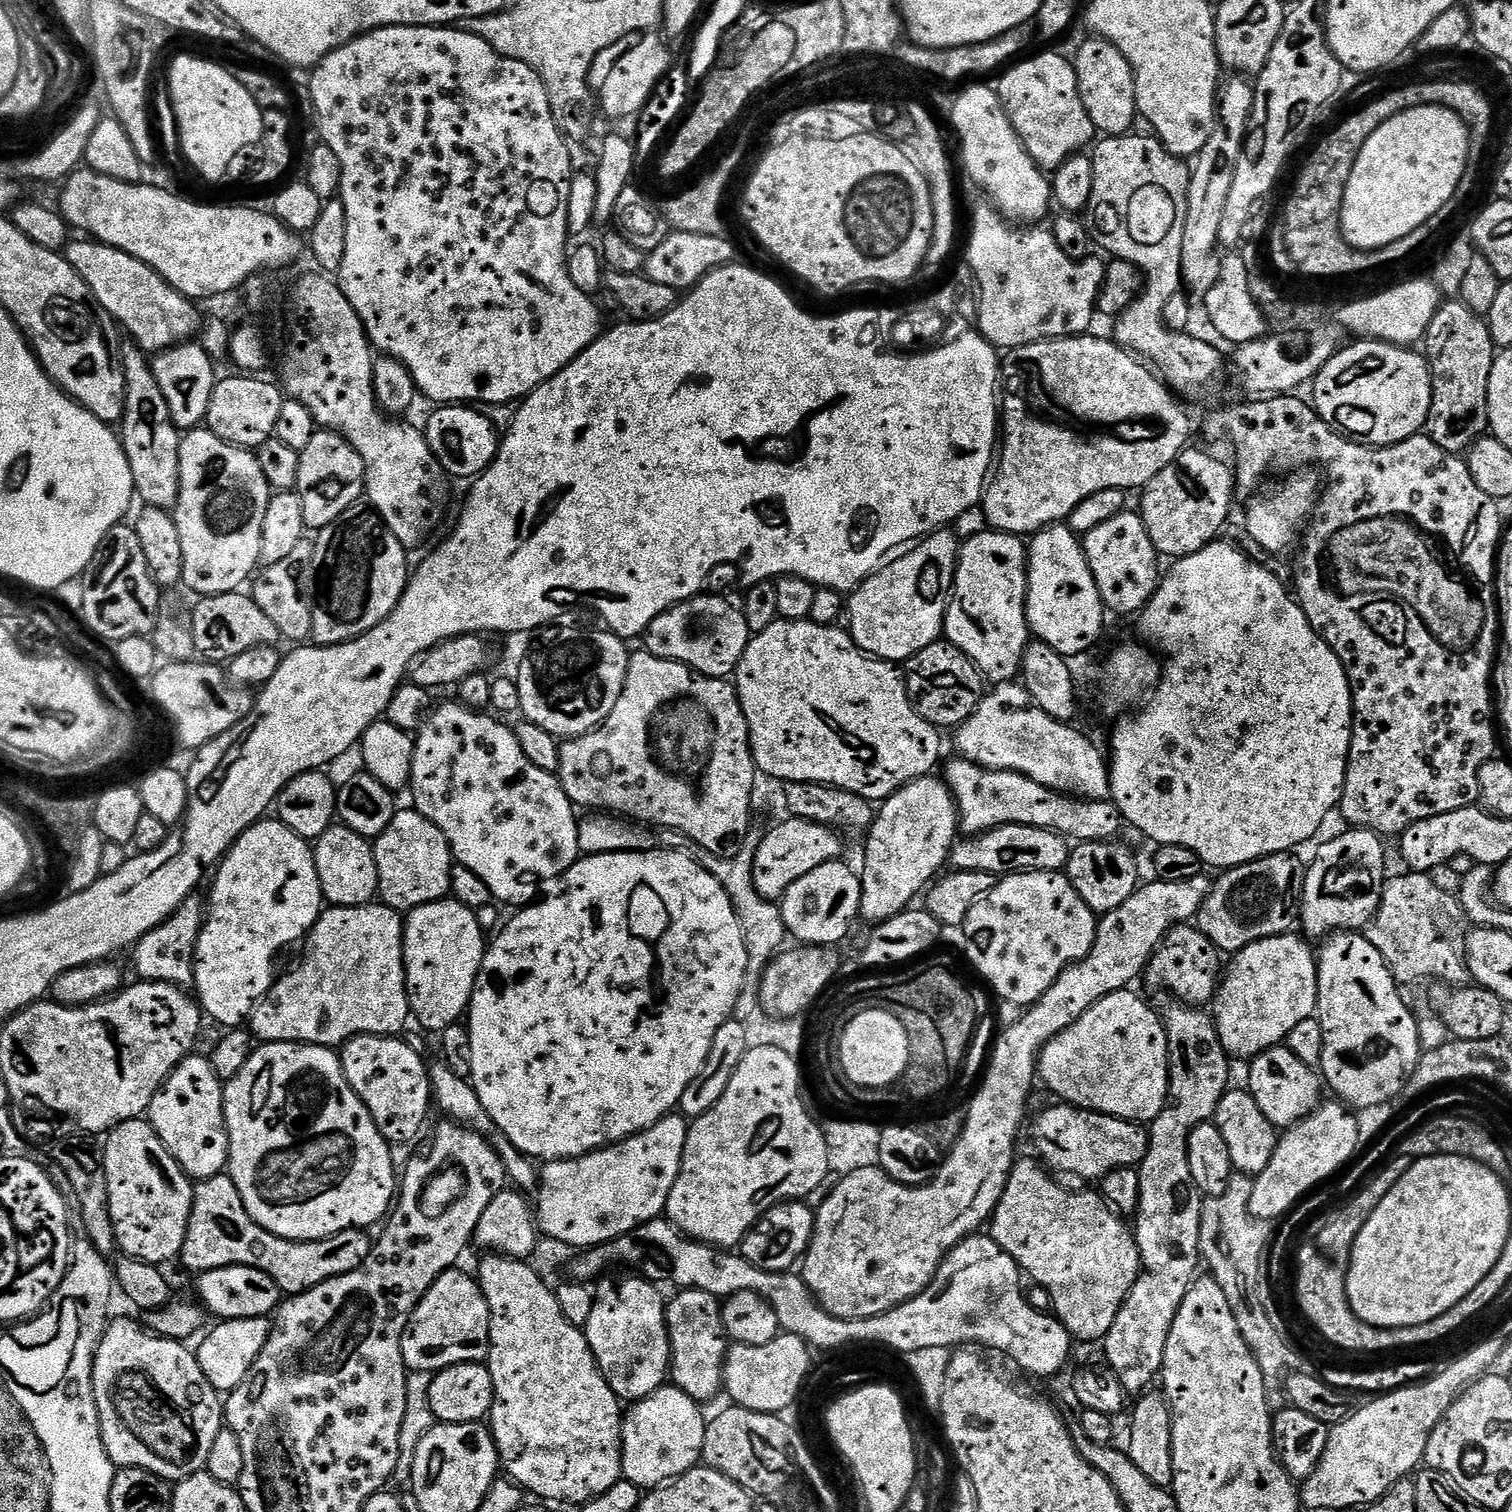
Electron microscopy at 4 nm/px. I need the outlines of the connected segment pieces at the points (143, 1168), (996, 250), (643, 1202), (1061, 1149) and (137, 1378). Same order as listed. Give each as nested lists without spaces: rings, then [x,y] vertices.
[[[147,1119],[127,1120],[107,1133],[108,1140],[102,1144],[102,1159],[106,1170],[110,1218],[114,1226],[117,1249],[125,1256],[132,1256],[147,1264],[164,1266],[167,1260],[179,1257],[192,1213],[193,1181],[178,1166],[178,1162],[162,1146],[158,1134]]]
[[[983,202],[972,212],[972,233],[968,236],[968,255],[966,261],[973,271],[973,276],[976,279],[975,291],[980,298],[980,328],[979,335],[985,340],[990,341],[997,350],[1011,350],[1020,348],[1023,344],[1033,344],[1039,340],[1056,340],[1059,336],[1083,336],[1089,331],[1088,328],[1092,324],[1092,315],[1095,317],[1098,312],[1098,301],[1100,298],[1100,288],[1104,284],[1104,270],[1106,267],[1105,261],[1099,260],[1095,254],[1089,254],[1083,260],[1072,260],[1058,246],[1058,242],[1053,238],[1051,231],[1040,229],[1040,226],[1024,226],[1020,232],[1012,232],[1013,225],[1009,223],[1005,217],[1001,216],[996,211],[991,203]]]
[[[673,1114],[663,1116],[654,1126],[650,1126],[630,1138],[620,1140],[616,1144],[609,1144],[607,1148],[600,1148],[596,1152],[588,1152],[585,1156],[576,1156],[572,1160],[553,1160],[545,1163],[542,1171],[539,1173],[538,1197],[540,1196],[540,1201],[535,1201],[534,1204],[534,1215],[539,1231],[545,1237],[558,1239],[560,1242],[568,1244],[573,1250],[587,1250],[596,1247],[597,1244],[604,1244],[607,1240],[617,1240],[620,1236],[624,1236],[628,1232],[633,1232],[638,1226],[663,1217],[668,1206],[670,1190],[674,1186],[674,1182],[678,1178],[680,1167],[682,1166],[682,1154],[686,1146],[686,1138],[688,1137],[688,1125],[689,1121],[683,1115]]]
[[[1063,1102],[1057,1105],[1057,1108],[1046,1109],[1032,1128],[1036,1148],[1044,1155],[1043,1163],[1053,1173],[1069,1172],[1072,1176],[1085,1176],[1092,1180],[1096,1176],[1096,1168],[1100,1174],[1107,1174],[1118,1168],[1139,1165],[1143,1160],[1148,1149],[1148,1128],[1143,1123],[1119,1120]]]
[[[113,1319],[104,1331],[94,1358],[92,1381],[100,1415],[100,1437],[117,1469],[141,1468],[169,1482],[185,1480],[207,1469],[210,1450],[226,1424],[224,1404],[221,1393],[210,1386],[206,1374],[202,1374],[195,1351],[188,1346],[149,1331],[139,1319]]]

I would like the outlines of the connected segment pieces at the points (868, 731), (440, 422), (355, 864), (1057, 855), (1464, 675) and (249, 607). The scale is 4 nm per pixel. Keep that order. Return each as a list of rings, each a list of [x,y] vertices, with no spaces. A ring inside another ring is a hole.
[[[810,618],[807,620],[777,619],[766,630],[755,633],[749,639],[746,650],[738,662],[734,673],[736,693],[742,706],[742,714],[748,723],[748,740],[752,743],[752,761],[761,773],[773,776],[779,782],[810,782],[811,784],[826,784],[829,788],[841,788],[843,792],[853,792],[862,798],[873,802],[883,802],[893,796],[898,789],[904,788],[912,780],[935,773],[936,763],[940,760],[941,729],[931,724],[926,718],[916,713],[916,705],[908,696],[908,685],[895,663],[875,659],[860,651],[851,635],[843,627],[831,624],[816,624]]]
[[[440,406],[435,411],[436,413],[429,418],[428,425],[423,425],[422,431],[424,437],[428,439],[428,445],[437,462],[442,465],[444,471],[452,478],[461,476],[462,479],[471,481],[483,474],[491,466],[492,459],[495,458],[497,450],[500,449],[501,437],[498,432],[496,436],[495,426],[480,413],[483,411],[472,406]]]
[[[337,822],[330,830],[326,830],[326,834],[315,840],[312,857],[314,866],[318,870],[318,882],[322,886],[322,894],[329,905],[353,908],[371,904],[377,899],[380,890],[378,866],[374,862],[369,837],[354,834],[354,830]]]
[[[1007,824],[979,836],[965,835],[952,845],[950,864],[957,872],[978,870],[997,878],[1013,872],[1064,872],[1068,867],[1070,844],[1059,832],[1021,824]]]
[[[1285,394],[1283,396],[1269,396],[1267,398],[1252,398],[1247,402],[1249,404],[1232,404],[1229,408],[1224,408],[1221,412],[1216,412],[1208,420],[1208,432],[1212,436],[1225,436],[1230,443],[1236,447],[1236,456],[1240,459],[1240,465],[1237,463],[1234,468],[1237,489],[1242,493],[1255,493],[1260,483],[1264,480],[1264,475],[1275,466],[1278,471],[1284,472],[1280,474],[1292,474],[1297,470],[1303,469],[1304,464],[1321,464],[1322,467],[1328,468],[1328,489],[1323,489],[1322,495],[1319,497],[1316,511],[1311,517],[1310,523],[1307,525],[1306,531],[1302,536],[1302,543],[1299,545],[1296,556],[1296,588],[1294,587],[1294,596],[1298,601],[1300,608],[1306,614],[1306,618],[1310,622],[1310,626],[1314,626],[1314,630],[1321,638],[1329,644],[1334,650],[1334,654],[1338,654],[1338,658],[1342,662],[1342,666],[1348,675],[1348,685],[1352,687],[1352,741],[1350,742],[1350,754],[1348,755],[1348,769],[1346,770],[1346,782],[1344,789],[1340,795],[1338,805],[1338,816],[1345,820],[1345,825],[1352,828],[1368,828],[1370,831],[1379,834],[1381,837],[1398,838],[1410,826],[1414,826],[1414,822],[1422,822],[1426,818],[1438,818],[1438,814],[1450,814],[1454,810],[1462,810],[1463,808],[1471,808],[1480,799],[1480,787],[1478,786],[1478,774],[1482,770],[1482,766],[1486,766],[1486,762],[1493,759],[1496,748],[1496,732],[1498,736],[1498,724],[1494,719],[1494,665],[1498,660],[1498,549],[1501,547],[1500,541],[1500,508],[1501,505],[1494,499],[1490,498],[1490,494],[1484,493],[1478,486],[1478,482],[1474,482],[1474,474],[1470,474],[1468,469],[1468,461],[1463,455],[1443,452],[1438,446],[1438,442],[1434,442],[1432,437],[1427,434],[1417,434],[1406,438],[1397,444],[1391,444],[1385,448],[1373,448],[1367,444],[1357,444],[1355,440],[1350,440],[1346,436],[1334,431],[1325,420],[1316,412],[1315,407],[1307,399],[1299,400],[1299,395]]]
[[[243,591],[227,592],[217,596],[197,599],[192,608],[194,622],[194,646],[197,653],[208,662],[227,662],[238,658],[243,652],[255,652],[276,646],[282,637],[278,626],[258,610],[251,595]],[[204,655],[204,656],[203,656]]]

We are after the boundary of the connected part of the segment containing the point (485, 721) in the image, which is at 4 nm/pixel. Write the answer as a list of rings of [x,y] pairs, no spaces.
[[[459,702],[439,704],[431,709],[414,736],[411,807],[446,834],[453,861],[461,868],[474,870],[474,874],[490,886],[493,901],[527,906],[541,895],[540,887],[547,880],[559,880],[581,859],[577,809],[559,779],[553,773],[538,770],[538,766],[522,754],[515,731],[507,728],[503,719]]]

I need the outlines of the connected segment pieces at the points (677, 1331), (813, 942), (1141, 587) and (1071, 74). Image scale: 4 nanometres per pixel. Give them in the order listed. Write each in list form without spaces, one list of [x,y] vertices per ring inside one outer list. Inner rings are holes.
[[[685,1288],[666,1304],[668,1341],[672,1351],[670,1380],[687,1396],[697,1402],[712,1401],[724,1388],[724,1360],[728,1357],[730,1341],[722,1322],[719,1299],[702,1290]]]
[[[843,859],[826,862],[785,890],[779,901],[780,913],[793,941],[804,946],[836,946],[839,940],[847,938],[852,923],[857,923],[864,885],[857,869],[855,872],[844,863]]]
[[[1139,511],[1119,512],[1114,518],[1110,518],[1110,522],[1102,522],[1102,526],[1087,532],[1082,537],[1082,543],[1090,574],[1094,574],[1094,582],[1105,609],[1116,616],[1135,617],[1143,612],[1160,585],[1162,557],[1154,542],[1150,542],[1146,522]]]
[[[1044,52],[1041,56],[1023,60],[1013,63],[999,77],[1000,101],[1032,161],[1042,170],[1055,170],[1071,156],[1087,149],[1093,143],[1092,136],[1097,135],[1097,130],[1082,106],[1076,65],[1069,57],[1067,60],[1056,52]]]

